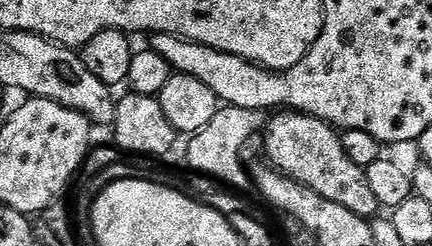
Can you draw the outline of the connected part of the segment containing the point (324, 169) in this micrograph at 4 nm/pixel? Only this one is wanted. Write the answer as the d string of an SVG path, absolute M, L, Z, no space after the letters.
M281 110L268 119L264 136L268 163L277 171L365 219L378 215L381 207L368 185L365 170L347 157L340 133L332 125L303 112Z

